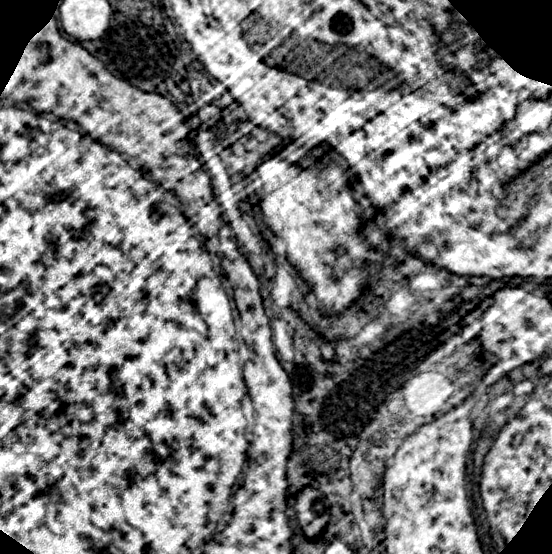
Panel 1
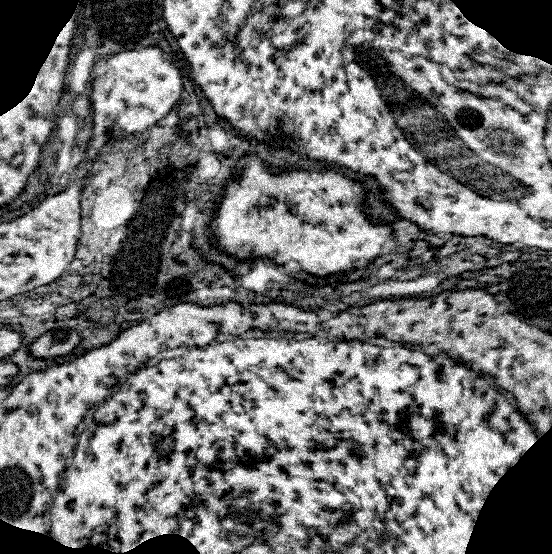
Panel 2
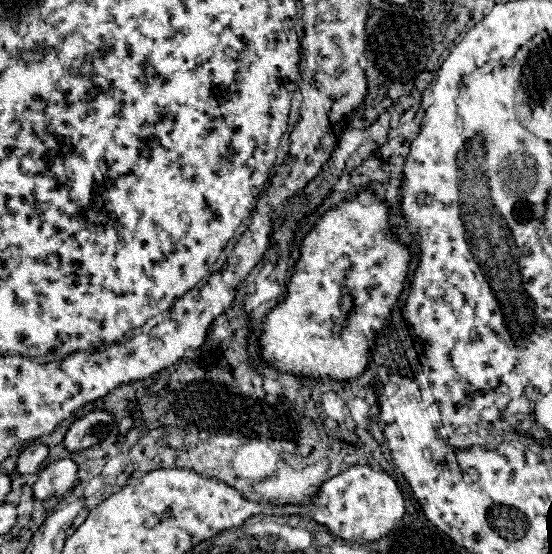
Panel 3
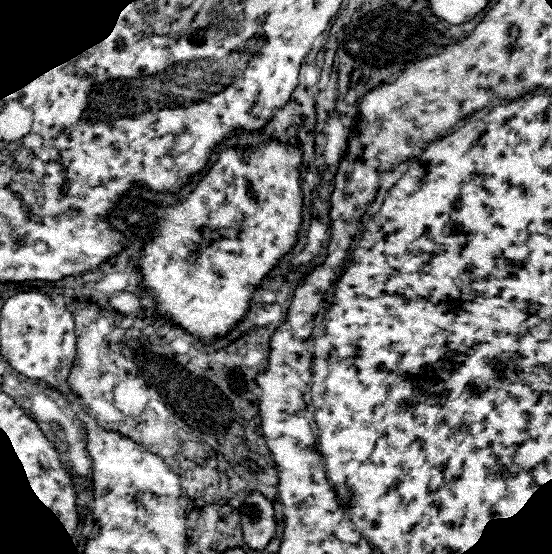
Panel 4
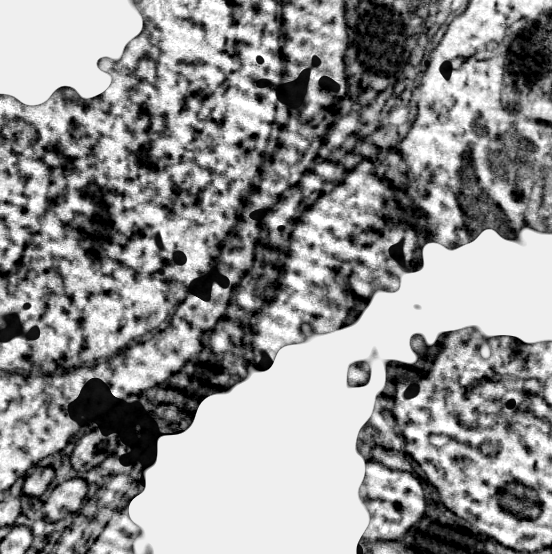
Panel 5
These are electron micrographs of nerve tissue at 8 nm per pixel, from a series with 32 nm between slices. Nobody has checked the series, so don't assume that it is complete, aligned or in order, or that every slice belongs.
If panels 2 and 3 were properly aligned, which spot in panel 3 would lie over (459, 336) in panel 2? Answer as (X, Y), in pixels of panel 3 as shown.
(321, 81)

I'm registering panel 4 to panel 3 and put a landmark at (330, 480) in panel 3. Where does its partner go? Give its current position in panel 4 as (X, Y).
(76, 348)

